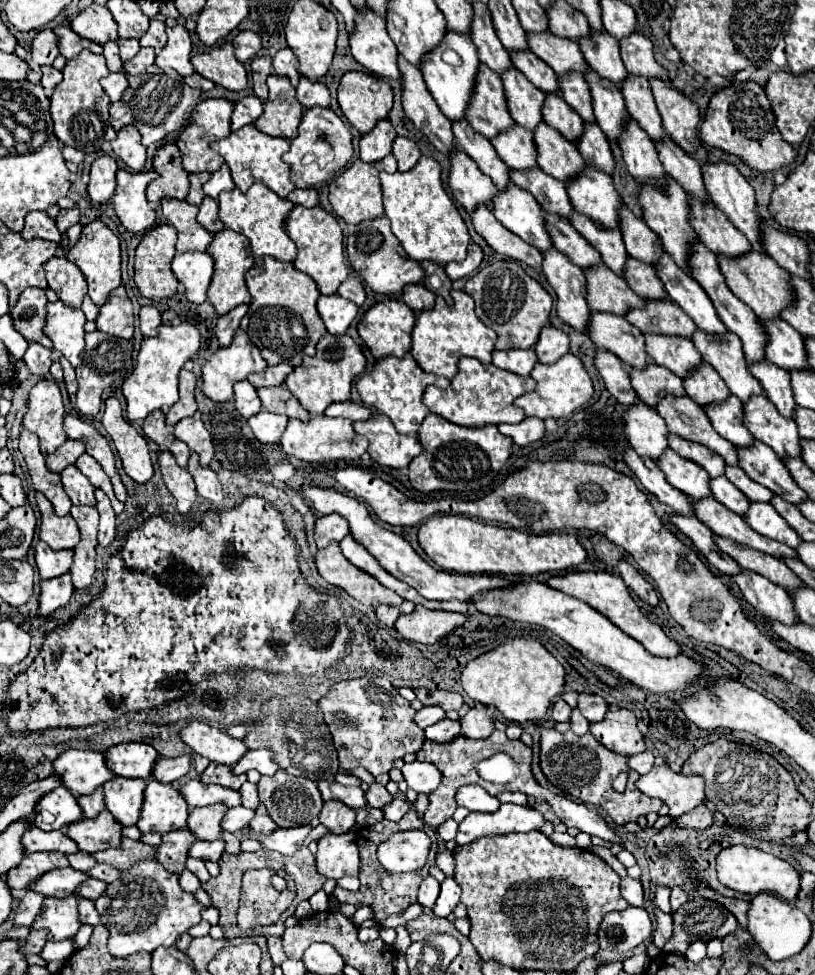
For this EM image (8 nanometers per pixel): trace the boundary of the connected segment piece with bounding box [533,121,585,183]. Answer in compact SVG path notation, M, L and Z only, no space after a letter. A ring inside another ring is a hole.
M545 121L539 125L539 129L535 129L533 135L539 151L539 167L551 177L565 183L585 167L585 161L579 157L575 143L563 139L563 135L555 133L555 129L551 129Z

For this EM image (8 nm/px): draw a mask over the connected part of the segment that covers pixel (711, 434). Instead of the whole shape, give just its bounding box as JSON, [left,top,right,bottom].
[655,395,737,465]

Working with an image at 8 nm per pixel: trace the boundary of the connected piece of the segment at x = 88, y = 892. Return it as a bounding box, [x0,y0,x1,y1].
[79,879,107,901]

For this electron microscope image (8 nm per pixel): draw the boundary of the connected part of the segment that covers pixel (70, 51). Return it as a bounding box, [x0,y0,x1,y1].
[53,25,103,59]

